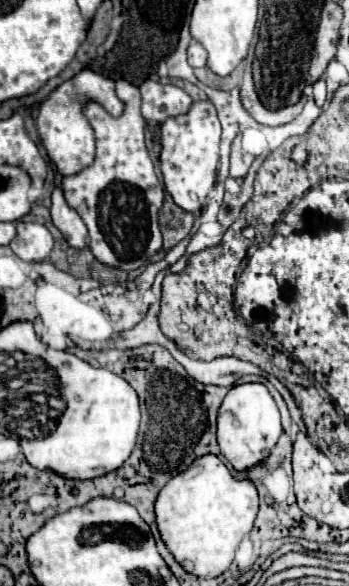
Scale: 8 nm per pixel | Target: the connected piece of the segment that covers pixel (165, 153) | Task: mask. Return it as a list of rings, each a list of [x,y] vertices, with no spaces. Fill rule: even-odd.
[[[196,101],[186,115],[170,117],[160,127],[160,169],[164,175],[166,191],[172,195],[174,203],[188,213],[198,211],[208,191],[216,183],[218,173],[218,145],[220,145],[220,121],[216,109],[210,101]]]

